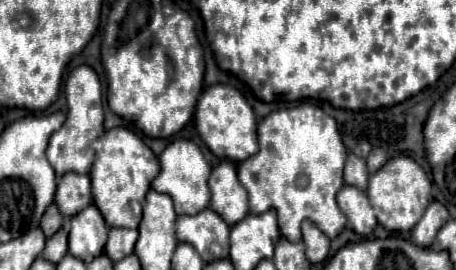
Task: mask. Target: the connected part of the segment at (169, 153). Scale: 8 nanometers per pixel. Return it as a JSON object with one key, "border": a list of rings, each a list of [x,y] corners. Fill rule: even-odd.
{"border":[[[175,140],[171,142],[163,154],[159,156],[161,162],[161,172],[159,176],[153,180],[151,188],[163,194],[169,194],[173,198],[173,206],[175,212],[201,212],[201,208],[209,206],[209,188],[207,188],[207,180],[209,180],[209,172],[211,166],[205,160],[203,152],[199,150],[199,146],[191,140]]]}

